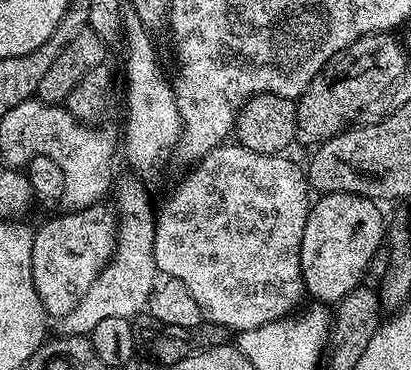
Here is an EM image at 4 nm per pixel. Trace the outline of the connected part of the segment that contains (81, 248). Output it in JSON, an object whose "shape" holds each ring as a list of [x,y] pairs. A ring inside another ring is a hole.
{"shape":[[[96,204],[80,210],[59,212],[43,227],[35,230],[33,240],[33,284],[44,310],[52,319],[61,320],[93,288],[99,273],[115,256],[117,214],[110,205]],[[111,209],[111,210],[110,210]]]}

